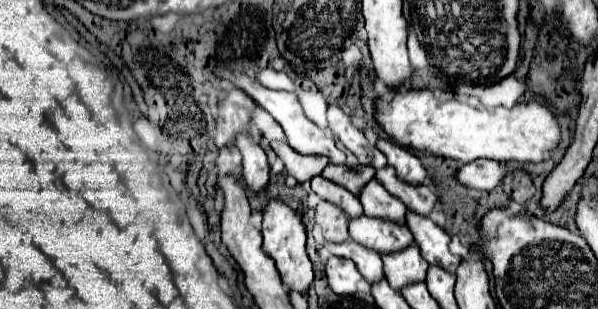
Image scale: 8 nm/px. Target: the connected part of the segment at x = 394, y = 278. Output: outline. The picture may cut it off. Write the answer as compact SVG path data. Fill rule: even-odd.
M410 244L406 250L398 250L398 254L382 254L386 280L394 290L404 288L410 282L426 280L428 262L422 258L416 244Z

